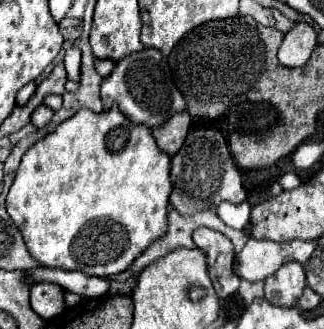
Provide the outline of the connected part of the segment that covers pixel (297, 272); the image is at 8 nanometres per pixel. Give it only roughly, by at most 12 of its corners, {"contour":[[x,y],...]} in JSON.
{"contour":[[285,264],[265,280],[265,300],[295,308],[307,288],[301,264]]}

